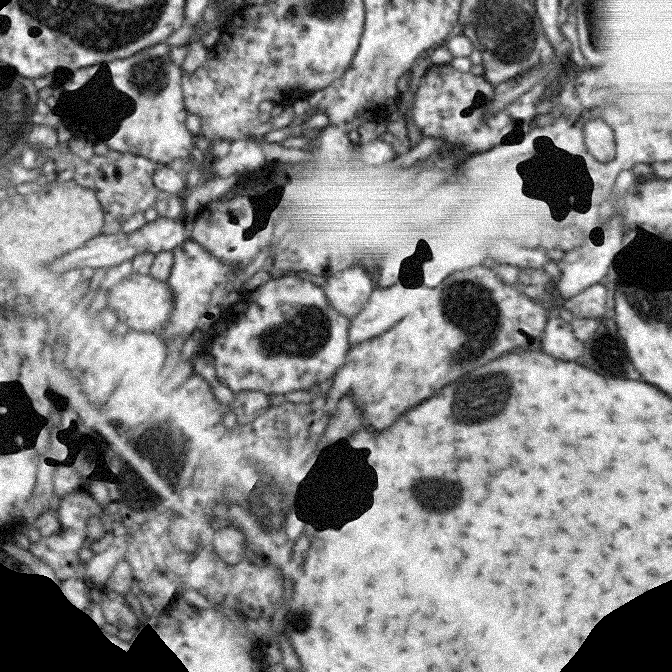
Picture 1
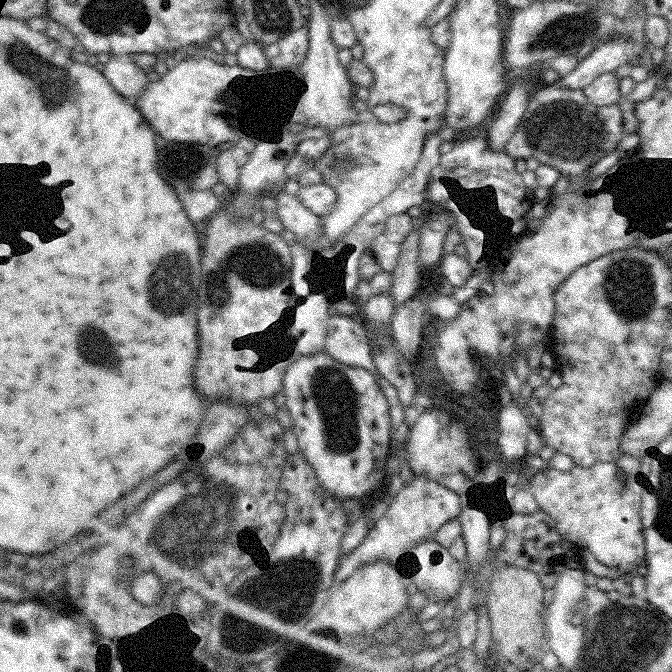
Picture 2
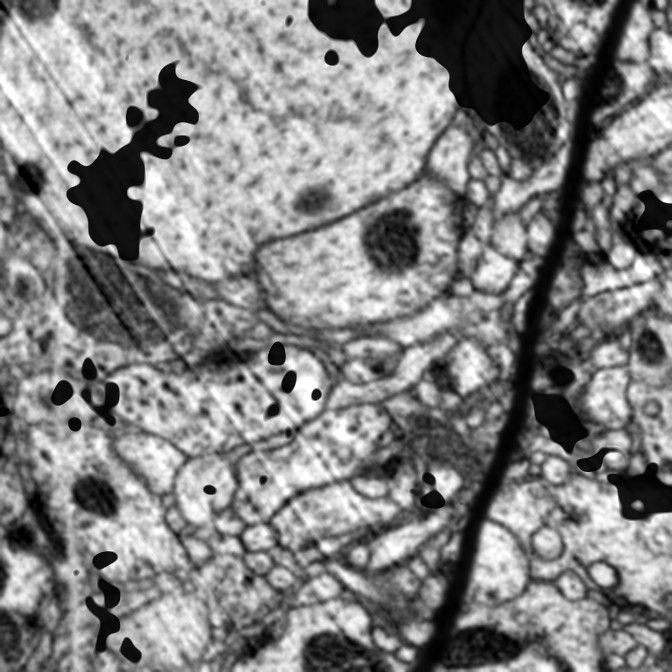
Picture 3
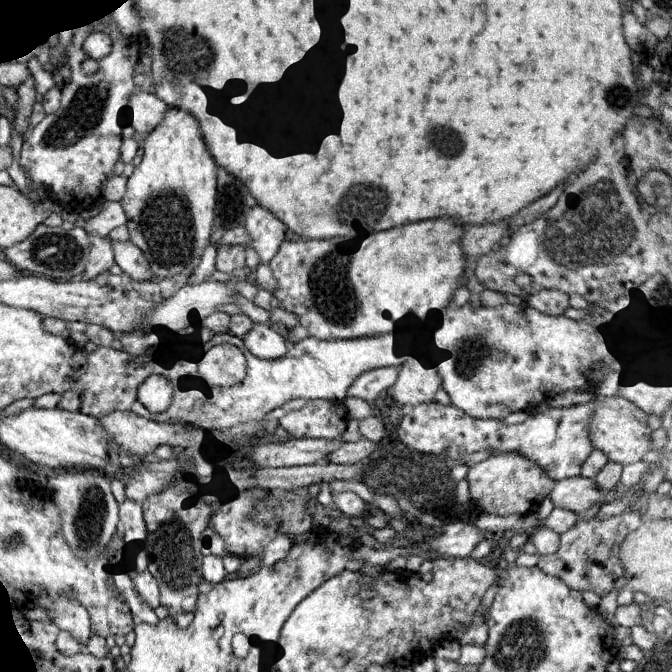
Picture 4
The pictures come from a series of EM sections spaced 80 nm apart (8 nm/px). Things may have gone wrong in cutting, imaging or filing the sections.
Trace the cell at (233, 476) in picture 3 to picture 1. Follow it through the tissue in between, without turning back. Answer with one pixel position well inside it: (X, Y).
(144, 304)

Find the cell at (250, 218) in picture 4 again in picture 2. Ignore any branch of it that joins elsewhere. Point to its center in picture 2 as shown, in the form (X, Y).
(199, 206)

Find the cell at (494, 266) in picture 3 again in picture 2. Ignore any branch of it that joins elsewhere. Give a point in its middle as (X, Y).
(317, 197)

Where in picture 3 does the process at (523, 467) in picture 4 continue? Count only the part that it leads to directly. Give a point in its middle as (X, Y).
(334, 510)

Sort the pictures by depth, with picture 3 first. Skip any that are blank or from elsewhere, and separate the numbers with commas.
3, 4, 1, 2

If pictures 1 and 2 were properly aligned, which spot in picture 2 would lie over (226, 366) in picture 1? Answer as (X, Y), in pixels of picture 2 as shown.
(340, 492)

